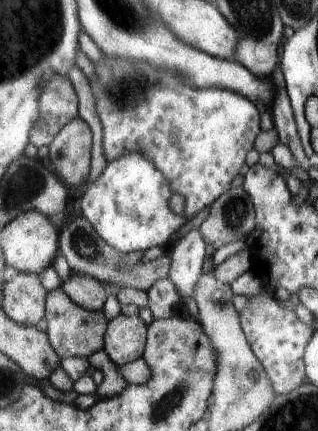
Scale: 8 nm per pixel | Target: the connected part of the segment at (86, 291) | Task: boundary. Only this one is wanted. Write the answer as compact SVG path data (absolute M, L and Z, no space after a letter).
M72 273L69 280L61 284L61 288L74 302L89 311L100 310L106 300L106 292L104 292L102 284L98 284L96 279L84 275Z

